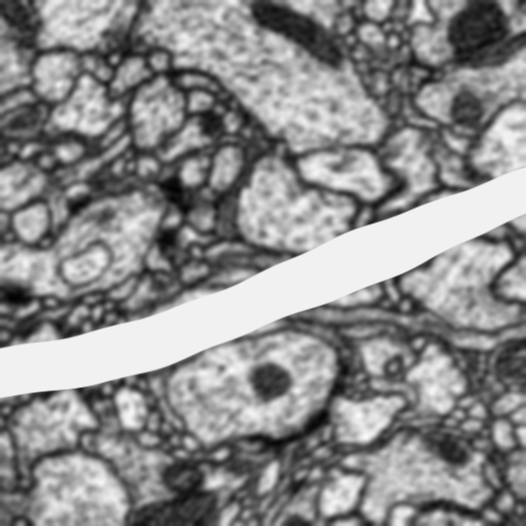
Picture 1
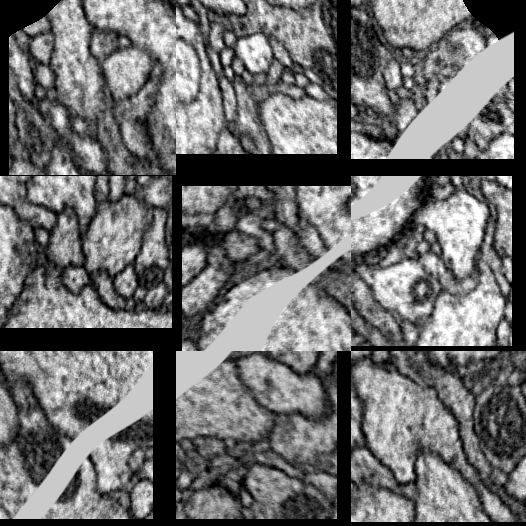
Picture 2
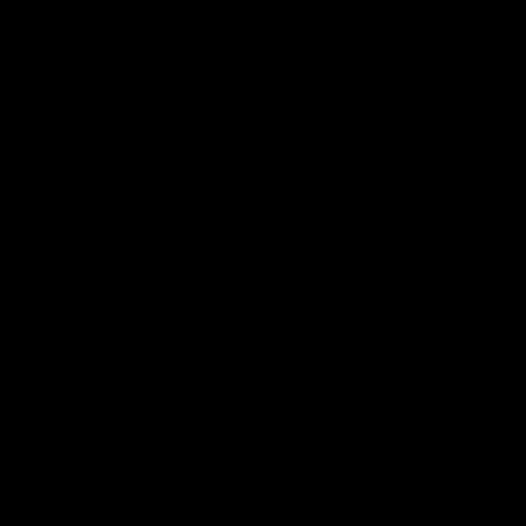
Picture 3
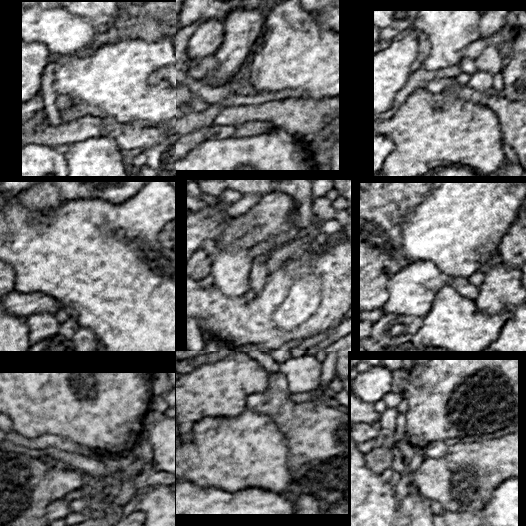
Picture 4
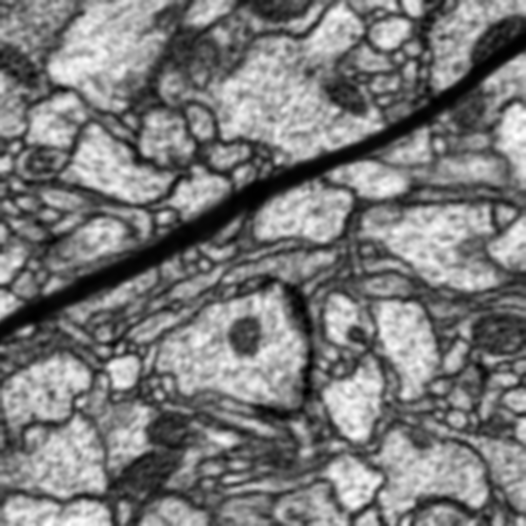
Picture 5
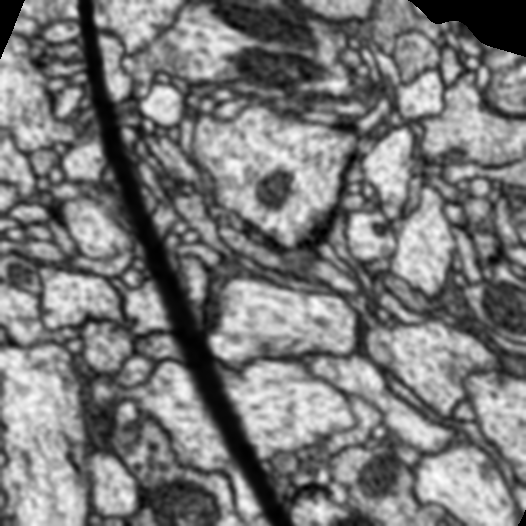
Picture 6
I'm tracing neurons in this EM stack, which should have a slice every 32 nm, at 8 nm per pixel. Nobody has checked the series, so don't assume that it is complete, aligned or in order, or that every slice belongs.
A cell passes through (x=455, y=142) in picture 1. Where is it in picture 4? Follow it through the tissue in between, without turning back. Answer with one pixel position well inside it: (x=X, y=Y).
(x=459, y=524)

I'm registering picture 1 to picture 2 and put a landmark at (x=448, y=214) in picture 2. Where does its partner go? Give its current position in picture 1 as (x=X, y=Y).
(x=350, y=418)

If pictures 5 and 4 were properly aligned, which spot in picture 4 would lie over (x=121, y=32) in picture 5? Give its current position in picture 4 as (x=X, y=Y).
(x=474, y=201)

